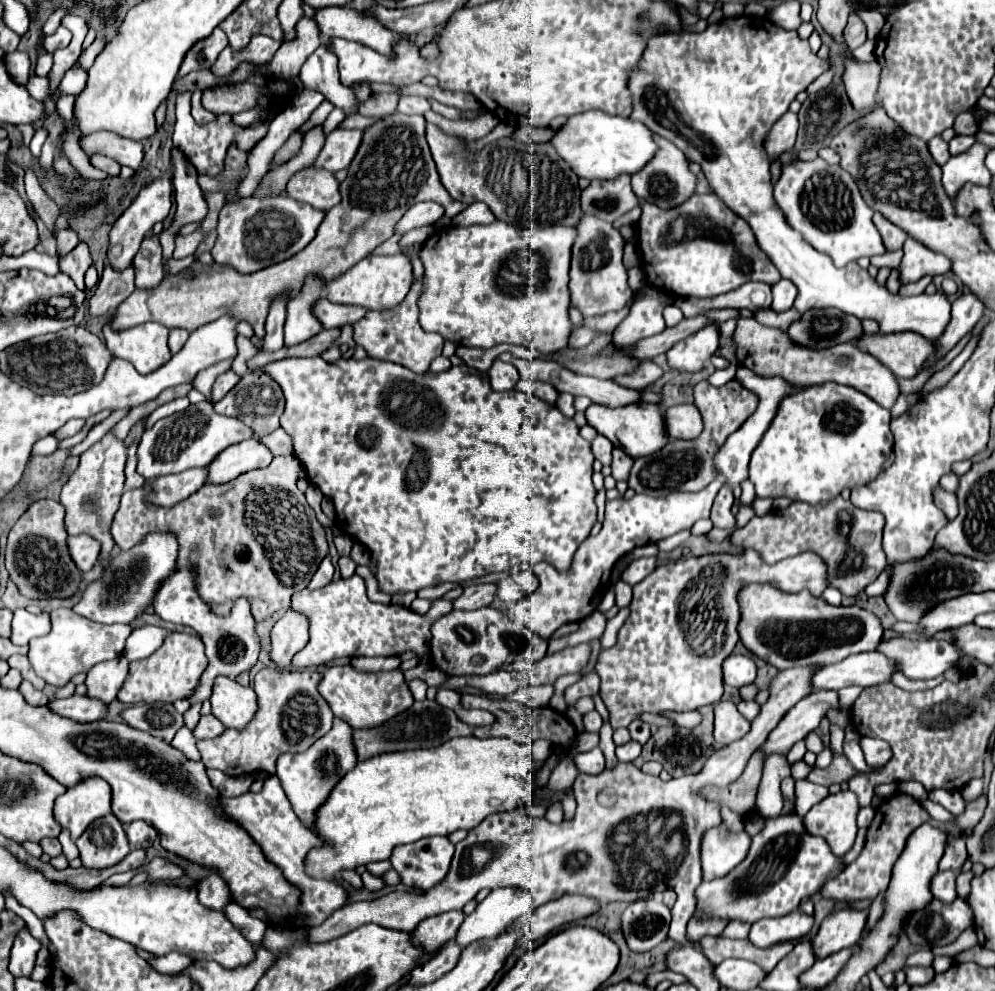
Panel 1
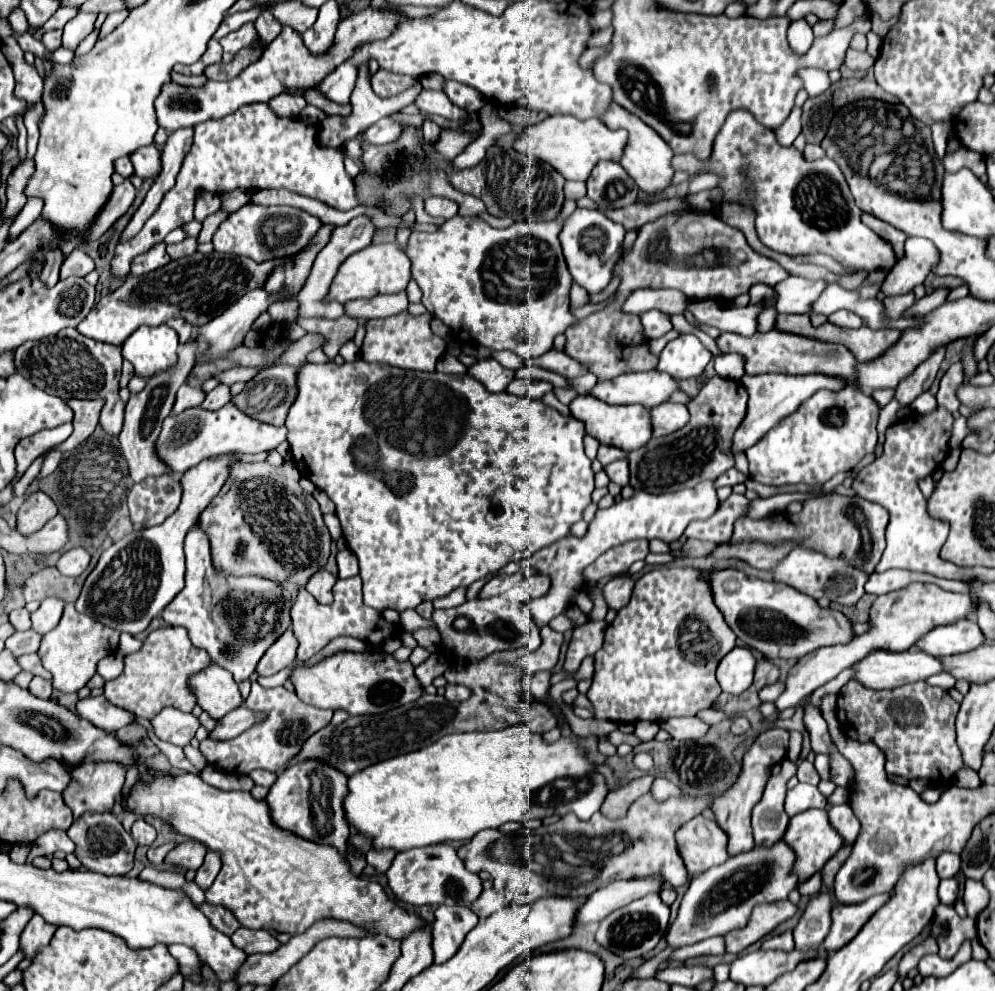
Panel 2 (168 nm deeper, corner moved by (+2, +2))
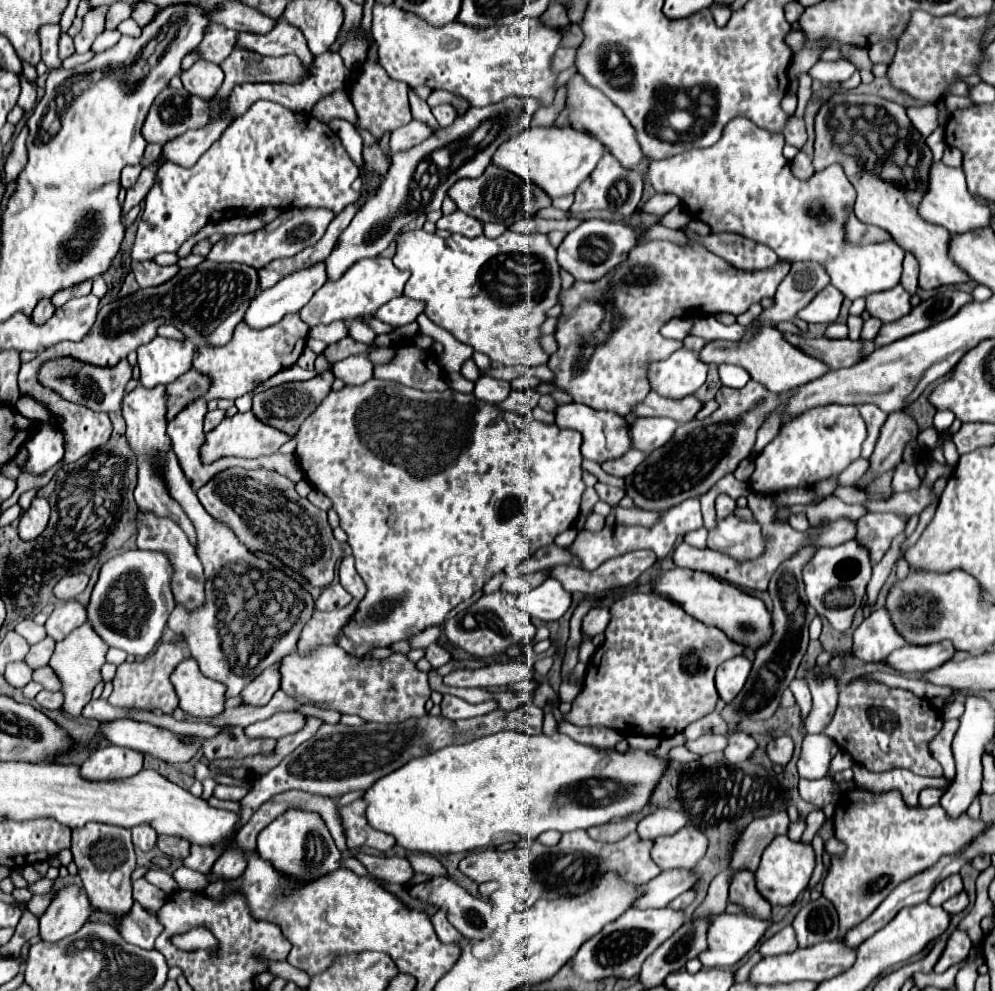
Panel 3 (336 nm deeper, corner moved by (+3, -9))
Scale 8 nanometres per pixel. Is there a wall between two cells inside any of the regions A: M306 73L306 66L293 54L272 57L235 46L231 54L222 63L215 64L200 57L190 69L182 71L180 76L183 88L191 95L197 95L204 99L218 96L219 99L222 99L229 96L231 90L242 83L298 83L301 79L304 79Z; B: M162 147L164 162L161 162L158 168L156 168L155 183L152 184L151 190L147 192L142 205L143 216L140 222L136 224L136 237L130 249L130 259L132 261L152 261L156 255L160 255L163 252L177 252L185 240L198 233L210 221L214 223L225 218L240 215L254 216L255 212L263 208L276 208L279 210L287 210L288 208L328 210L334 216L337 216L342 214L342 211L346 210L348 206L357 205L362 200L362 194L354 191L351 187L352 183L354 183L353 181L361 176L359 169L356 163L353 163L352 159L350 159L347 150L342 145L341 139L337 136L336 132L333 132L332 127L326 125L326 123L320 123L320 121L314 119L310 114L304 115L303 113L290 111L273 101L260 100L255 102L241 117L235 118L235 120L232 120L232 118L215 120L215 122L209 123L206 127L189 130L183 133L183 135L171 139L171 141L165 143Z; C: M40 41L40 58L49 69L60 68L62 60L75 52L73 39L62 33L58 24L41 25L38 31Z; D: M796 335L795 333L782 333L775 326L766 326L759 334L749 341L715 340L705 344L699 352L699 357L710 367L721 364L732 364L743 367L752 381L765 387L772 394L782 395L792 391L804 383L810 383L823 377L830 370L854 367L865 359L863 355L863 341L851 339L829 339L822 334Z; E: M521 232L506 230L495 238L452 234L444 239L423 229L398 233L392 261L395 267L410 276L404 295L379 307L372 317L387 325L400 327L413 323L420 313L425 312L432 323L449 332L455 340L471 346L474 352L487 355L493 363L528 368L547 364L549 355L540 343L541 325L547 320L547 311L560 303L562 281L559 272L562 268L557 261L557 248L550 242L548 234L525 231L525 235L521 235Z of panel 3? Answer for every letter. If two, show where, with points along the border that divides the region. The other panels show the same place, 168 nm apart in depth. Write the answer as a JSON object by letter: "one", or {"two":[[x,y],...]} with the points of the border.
{"A":{"two":[[220,64],[220,68],[223,71],[223,79],[216,91],[217,95]]},"B":{"two":[[232,120],[190,166],[180,166],[164,160]]},"C":{"two":[[62,33],[57,41],[57,55],[62,59]]},"D":{"two":[[784,333],[784,338],[788,342],[819,358],[830,369]]},"E":{"two":[[404,295],[419,300],[423,304],[424,311]]}}

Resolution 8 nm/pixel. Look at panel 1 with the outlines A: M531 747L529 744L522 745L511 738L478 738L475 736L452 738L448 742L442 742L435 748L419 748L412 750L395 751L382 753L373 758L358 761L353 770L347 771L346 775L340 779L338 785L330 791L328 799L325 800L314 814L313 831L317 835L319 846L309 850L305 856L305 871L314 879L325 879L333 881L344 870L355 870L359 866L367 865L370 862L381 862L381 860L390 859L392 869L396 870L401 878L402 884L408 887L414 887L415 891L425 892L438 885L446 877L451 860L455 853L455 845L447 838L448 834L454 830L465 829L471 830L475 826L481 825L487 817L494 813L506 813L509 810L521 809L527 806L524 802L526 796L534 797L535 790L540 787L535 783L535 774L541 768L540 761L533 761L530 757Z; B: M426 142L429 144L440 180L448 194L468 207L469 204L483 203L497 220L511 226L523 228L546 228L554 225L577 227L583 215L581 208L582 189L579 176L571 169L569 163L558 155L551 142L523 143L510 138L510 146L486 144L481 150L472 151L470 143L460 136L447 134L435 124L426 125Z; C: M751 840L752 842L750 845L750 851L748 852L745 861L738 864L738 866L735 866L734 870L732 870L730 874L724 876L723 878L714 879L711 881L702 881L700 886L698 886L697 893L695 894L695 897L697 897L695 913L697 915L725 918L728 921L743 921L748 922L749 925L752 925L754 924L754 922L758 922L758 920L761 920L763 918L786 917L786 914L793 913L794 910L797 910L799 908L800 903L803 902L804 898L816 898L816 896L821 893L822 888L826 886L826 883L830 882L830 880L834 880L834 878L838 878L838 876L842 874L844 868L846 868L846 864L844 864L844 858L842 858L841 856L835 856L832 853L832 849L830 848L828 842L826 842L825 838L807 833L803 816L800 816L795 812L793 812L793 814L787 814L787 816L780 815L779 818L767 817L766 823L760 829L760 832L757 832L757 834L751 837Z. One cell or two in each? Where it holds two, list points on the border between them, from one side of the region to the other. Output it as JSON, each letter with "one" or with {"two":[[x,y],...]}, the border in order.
{"A":{"two":[[446,836],[436,834],[398,845],[392,851],[389,858]]},"B":"one","C":"one"}

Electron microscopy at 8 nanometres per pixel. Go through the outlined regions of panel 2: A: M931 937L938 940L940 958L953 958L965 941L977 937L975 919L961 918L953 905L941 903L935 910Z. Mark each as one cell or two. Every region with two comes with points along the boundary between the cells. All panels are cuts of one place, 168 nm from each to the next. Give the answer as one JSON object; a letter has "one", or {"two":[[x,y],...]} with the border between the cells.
{"A":"one"}

